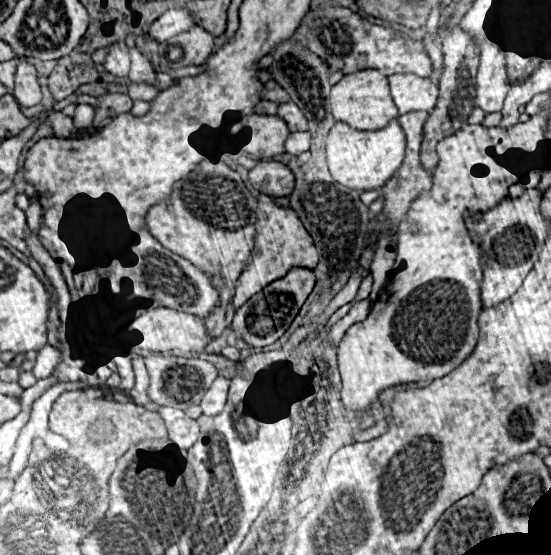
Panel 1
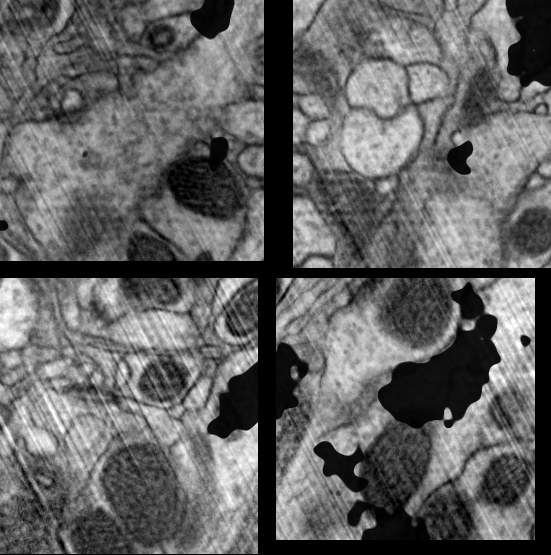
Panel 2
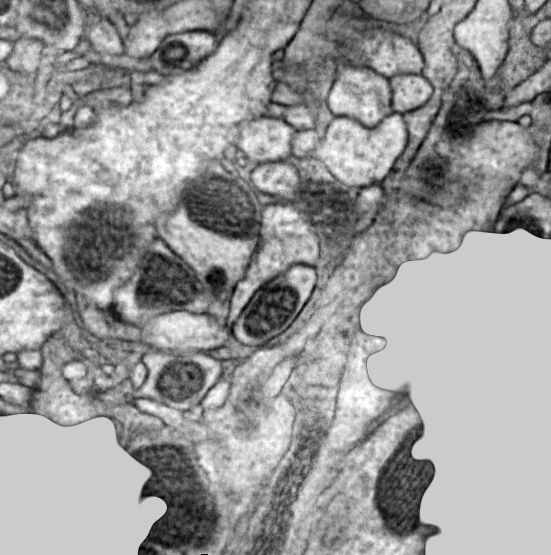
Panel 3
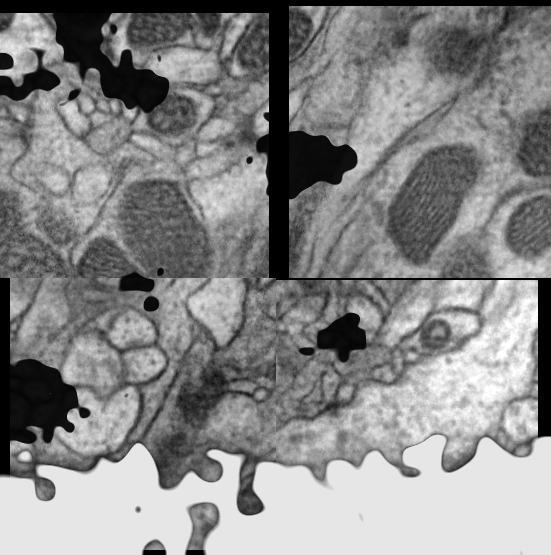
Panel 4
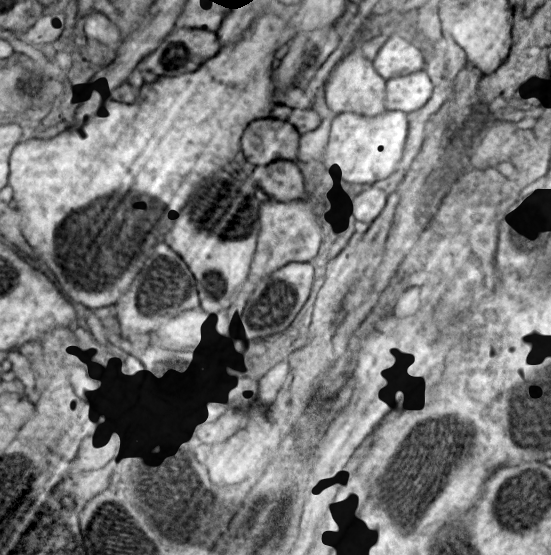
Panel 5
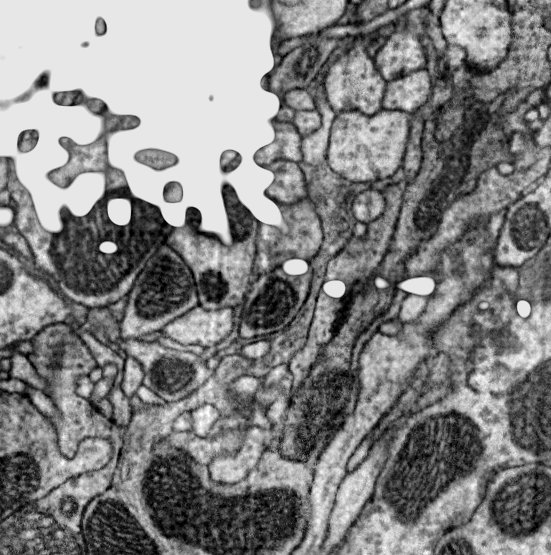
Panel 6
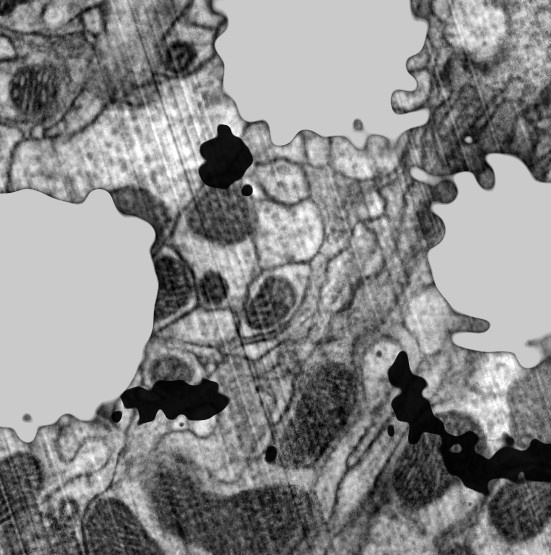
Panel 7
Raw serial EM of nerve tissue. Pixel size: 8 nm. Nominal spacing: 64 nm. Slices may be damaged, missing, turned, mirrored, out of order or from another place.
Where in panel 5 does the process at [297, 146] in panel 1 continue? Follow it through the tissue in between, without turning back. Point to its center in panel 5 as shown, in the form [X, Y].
[312, 145]

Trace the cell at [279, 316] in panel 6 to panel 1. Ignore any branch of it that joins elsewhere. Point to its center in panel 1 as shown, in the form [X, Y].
[263, 319]

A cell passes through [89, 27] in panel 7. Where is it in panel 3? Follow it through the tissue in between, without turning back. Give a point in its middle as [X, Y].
[104, 38]

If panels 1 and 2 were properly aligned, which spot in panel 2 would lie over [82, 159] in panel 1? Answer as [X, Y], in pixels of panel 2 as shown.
[70, 142]

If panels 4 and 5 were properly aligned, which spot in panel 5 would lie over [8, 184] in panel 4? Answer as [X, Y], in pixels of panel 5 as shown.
[15, 449]

